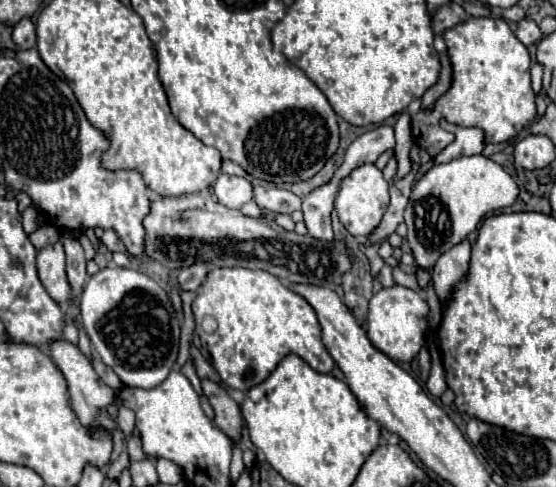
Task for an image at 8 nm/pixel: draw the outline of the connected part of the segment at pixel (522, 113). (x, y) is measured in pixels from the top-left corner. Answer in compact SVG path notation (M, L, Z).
M469 17L469 21L445 31L443 37L453 65L453 85L433 109L421 109L411 117L413 139L419 147L431 157L445 149L455 139L445 123L479 127L483 129L487 143L505 143L535 121L535 93L529 77L531 57L527 47L513 35L503 19Z

